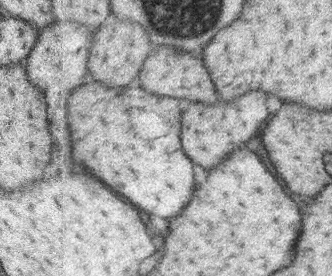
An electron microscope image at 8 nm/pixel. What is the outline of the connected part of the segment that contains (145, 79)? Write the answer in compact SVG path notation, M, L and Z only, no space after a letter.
M161 46L155 54L151 54L144 64L141 82L149 92L173 98L189 98L197 102L215 104L219 96L217 85L211 80L211 71L207 70L202 56L193 56L191 52L183 52L171 46Z

